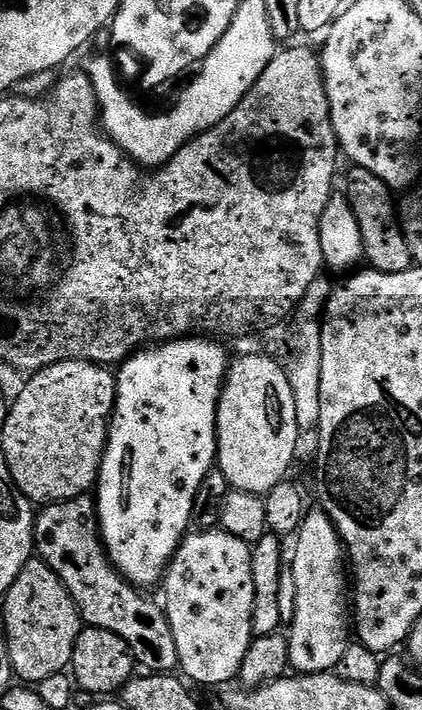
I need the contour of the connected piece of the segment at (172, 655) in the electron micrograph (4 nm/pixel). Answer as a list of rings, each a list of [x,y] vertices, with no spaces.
[[[91,495],[45,504],[35,513],[37,557],[58,574],[62,586],[74,598],[81,621],[87,626],[108,630],[129,644],[141,669],[152,674],[172,674],[179,669],[178,646],[170,630],[168,613],[136,585],[128,583],[108,559],[100,537],[96,502]]]

